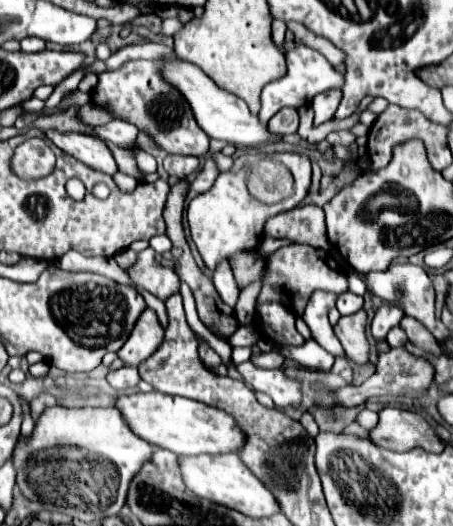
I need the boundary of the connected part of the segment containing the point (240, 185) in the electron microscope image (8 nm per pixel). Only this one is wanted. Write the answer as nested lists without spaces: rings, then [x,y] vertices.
[[[283,153],[283,157],[281,157],[283,165],[291,171],[291,175],[295,179],[295,193],[273,205],[261,203],[247,191],[247,173],[249,173],[251,159],[253,159],[251,155],[241,155],[229,171],[219,173],[213,187],[207,193],[201,193],[189,201],[187,221],[189,221],[189,229],[191,229],[191,239],[197,245],[197,251],[203,257],[209,271],[215,271],[219,263],[229,261],[237,253],[257,251],[257,247],[261,245],[261,235],[263,235],[267,219],[297,207],[303,201],[303,197],[307,195],[307,189],[311,185],[309,159],[303,155],[295,155],[295,153]]]

